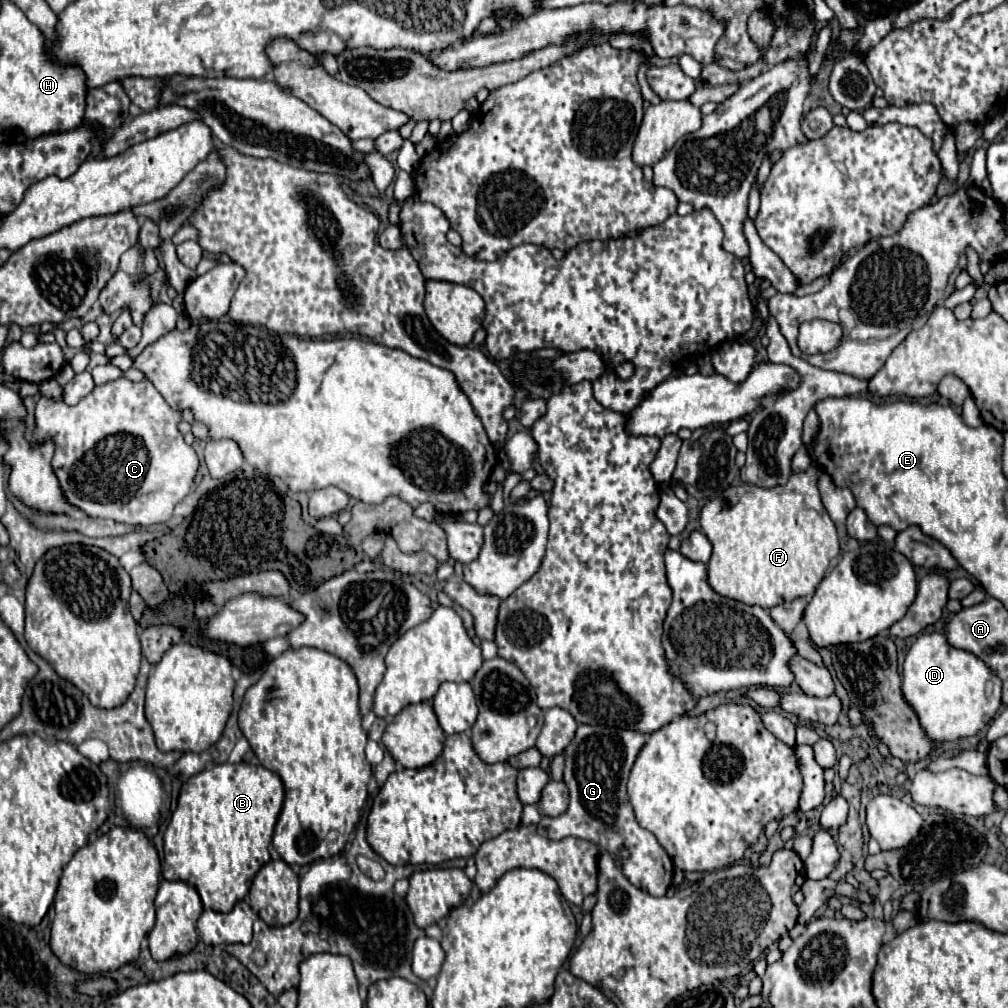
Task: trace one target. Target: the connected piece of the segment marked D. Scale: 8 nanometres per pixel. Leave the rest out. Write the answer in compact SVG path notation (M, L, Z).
M932 632L932 634L922 634L910 648L904 660L904 670L902 670L902 694L904 700L912 706L916 712L922 730L926 732L926 738L932 740L934 744L944 744L944 742L956 742L960 738L974 736L982 732L990 720L996 716L1000 708L1000 694L1002 694L1002 684L1000 678L994 672L988 672L988 666L972 656L970 652L952 648L944 634Z

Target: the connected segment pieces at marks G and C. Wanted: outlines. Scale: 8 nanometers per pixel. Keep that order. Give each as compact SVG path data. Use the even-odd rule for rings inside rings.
M580 724L576 736L564 750L564 784L570 790L570 806L564 814L556 818L542 816L536 830L540 836L546 836L550 840L576 836L594 842L600 848L600 852L608 852L614 860L622 864L622 874L636 888L646 888L650 896L664 896L672 884L672 860L664 852L656 836L638 826L632 804L626 794L628 774L644 744L646 734L638 730L618 730L608 726ZM620 848L626 848L630 854L626 858L620 858Z
M120 378L116 382L96 386L74 406L40 398L36 404L34 438L36 442L48 438L56 442L52 466L70 504L90 516L112 518L130 526L150 526L166 522L172 516L174 506L190 492L198 472L198 456L194 448L184 442L184 436L178 430L180 420L182 414L162 398L152 382L130 382L128 378Z

